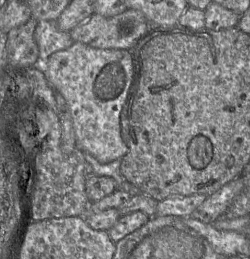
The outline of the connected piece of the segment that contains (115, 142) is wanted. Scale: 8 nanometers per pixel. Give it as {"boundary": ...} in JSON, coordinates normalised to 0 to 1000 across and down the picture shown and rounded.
{"boundary":[[[324,162],[212,205],[164,243],[208,344],[256,378],[284,444],[304,571],[428,633],[488,606],[512,568],[484,529],[480,440],[536,305],[528,197],[396,189]]]}

